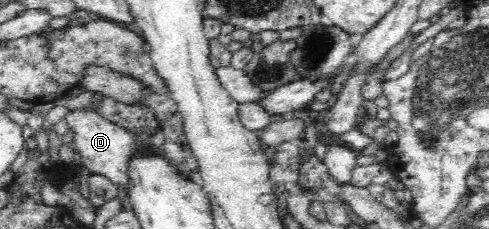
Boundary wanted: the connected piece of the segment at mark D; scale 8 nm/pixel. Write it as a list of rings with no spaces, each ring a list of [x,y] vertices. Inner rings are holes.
[[[69,109],[63,116],[63,122],[67,124],[69,132],[75,136],[73,144],[77,152],[81,154],[83,165],[93,174],[103,175],[109,178],[115,185],[127,188],[129,182],[126,174],[126,162],[134,151],[133,132],[119,126],[109,120],[105,120],[99,113],[91,109]]]

